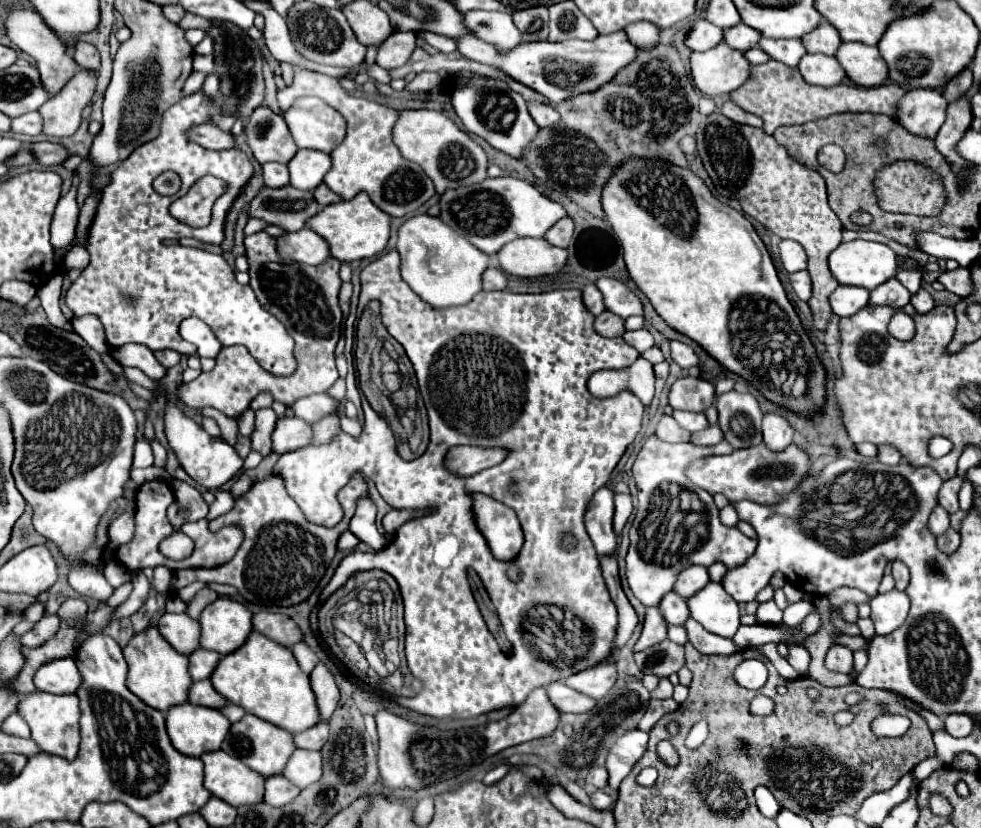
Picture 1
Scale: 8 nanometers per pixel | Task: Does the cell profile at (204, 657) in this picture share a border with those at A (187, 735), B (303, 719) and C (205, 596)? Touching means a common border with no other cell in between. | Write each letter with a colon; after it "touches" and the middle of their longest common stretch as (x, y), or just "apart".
A: apart
B: touches (214, 668)
C: apart

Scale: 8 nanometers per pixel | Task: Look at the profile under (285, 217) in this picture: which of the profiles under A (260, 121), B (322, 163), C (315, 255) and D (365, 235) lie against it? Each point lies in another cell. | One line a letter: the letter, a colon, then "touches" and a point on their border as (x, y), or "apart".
A: apart
B: touches (298, 188)
C: touches (296, 230)
D: touches (312, 216)

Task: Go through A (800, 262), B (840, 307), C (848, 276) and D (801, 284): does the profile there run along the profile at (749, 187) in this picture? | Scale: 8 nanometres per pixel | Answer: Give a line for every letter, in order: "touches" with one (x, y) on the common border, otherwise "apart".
A: touches (801, 246)
B: touches (829, 301)
C: touches (828, 264)
D: touches (811, 284)

